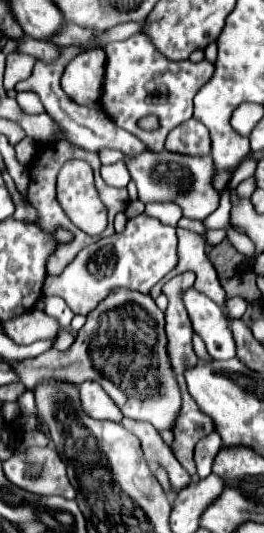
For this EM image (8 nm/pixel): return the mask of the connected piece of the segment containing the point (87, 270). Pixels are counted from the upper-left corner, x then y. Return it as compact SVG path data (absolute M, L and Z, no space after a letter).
M138 215L128 219L122 233L102 237L100 241L84 247L58 277L46 275L42 293L46 297L52 295L64 299L74 315L88 315L94 307L98 307L98 303L102 303L102 299L106 299L106 295L110 295L110 291L120 287L148 295L150 289L176 267L176 247L176 227L162 225L154 217Z

